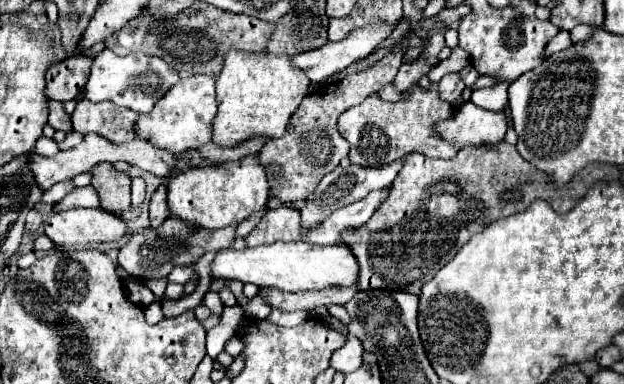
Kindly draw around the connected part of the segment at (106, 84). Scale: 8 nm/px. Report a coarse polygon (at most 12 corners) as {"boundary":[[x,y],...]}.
{"boundary":[[109,48],[93,58],[83,94],[151,112],[177,84],[165,60]]}

